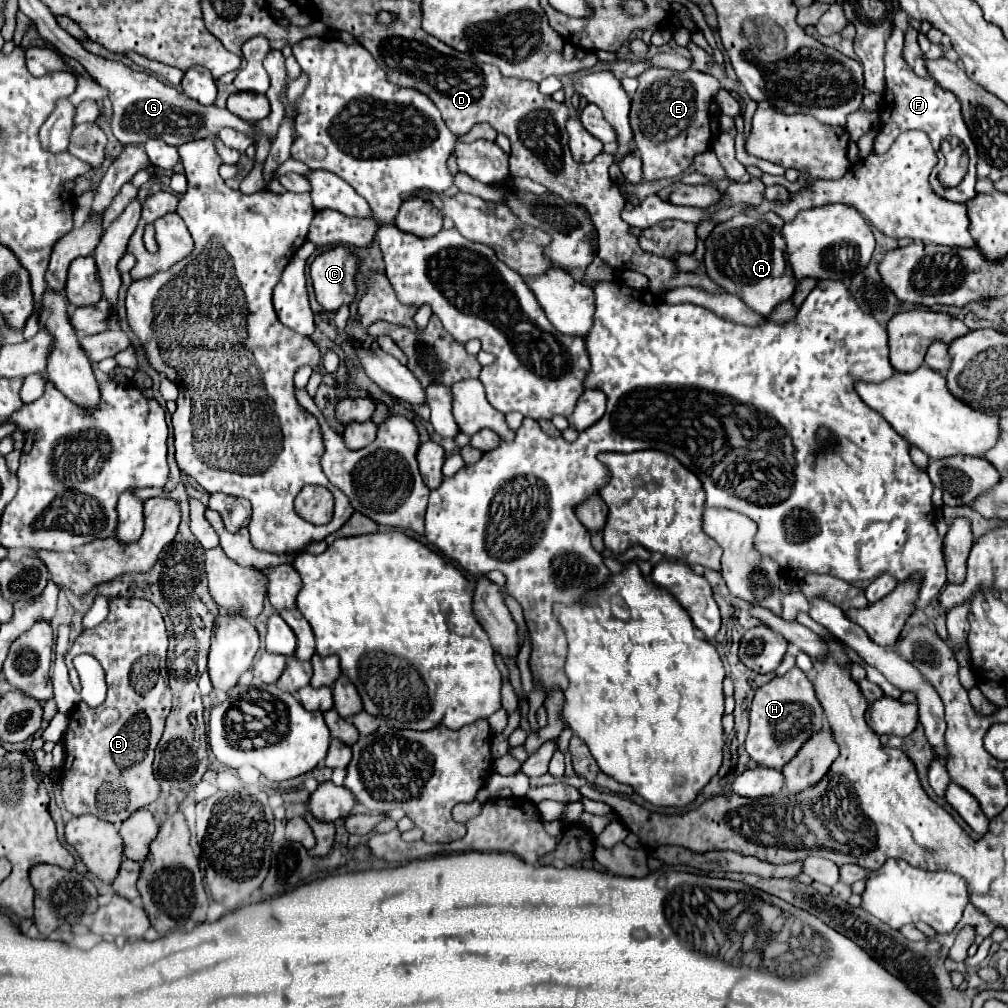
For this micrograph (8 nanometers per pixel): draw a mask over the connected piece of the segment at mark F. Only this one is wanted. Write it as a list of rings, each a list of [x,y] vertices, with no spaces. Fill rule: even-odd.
[[[893,28],[887,42],[885,42],[885,96],[883,102],[879,106],[879,114],[881,114],[881,128],[879,134],[875,138],[875,152],[883,154],[889,150],[889,146],[897,140],[897,136],[905,130],[925,130],[931,138],[931,144],[935,150],[939,150],[939,144],[943,138],[949,136],[957,136],[965,145],[967,154],[969,154],[969,170],[963,178],[963,182],[959,186],[953,188],[945,188],[941,186],[933,186],[939,188],[937,192],[941,192],[943,198],[955,200],[955,202],[967,202],[975,196],[975,164],[977,164],[977,150],[971,139],[971,134],[963,122],[961,116],[961,104],[957,100],[957,96],[949,90],[943,90],[933,78],[921,78],[917,76],[907,62],[901,58],[901,50],[903,50],[903,32],[899,28]]]

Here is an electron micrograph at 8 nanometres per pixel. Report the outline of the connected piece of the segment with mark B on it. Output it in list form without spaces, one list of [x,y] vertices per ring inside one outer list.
[[[111,598],[109,600],[109,616],[95,628],[83,630],[69,652],[65,654],[65,664],[69,668],[69,678],[75,690],[81,690],[77,670],[73,666],[73,658],[77,654],[95,656],[107,678],[107,698],[101,706],[91,708],[83,700],[69,714],[69,726],[63,736],[65,746],[65,762],[61,770],[61,794],[65,808],[73,816],[93,814],[105,818],[111,824],[121,824],[135,810],[149,806],[159,796],[159,782],[153,774],[153,750],[163,734],[165,718],[171,710],[171,688],[167,682],[167,628],[163,616],[155,604],[141,598]]]

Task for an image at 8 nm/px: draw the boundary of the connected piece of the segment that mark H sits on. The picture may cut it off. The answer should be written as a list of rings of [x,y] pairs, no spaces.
[[[791,668],[785,676],[775,676],[771,682],[763,684],[753,698],[749,716],[747,752],[757,764],[769,768],[783,768],[799,748],[825,726],[823,708],[815,696],[813,684],[799,668]]]

